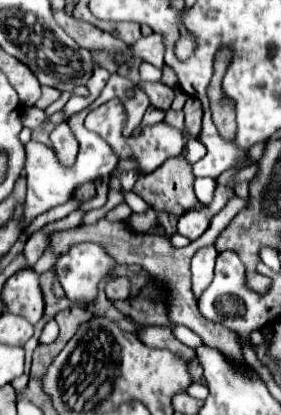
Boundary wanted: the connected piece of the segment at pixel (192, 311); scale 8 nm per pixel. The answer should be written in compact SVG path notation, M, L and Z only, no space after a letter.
M233 197L223 209L221 213L217 213L209 225L209 229L195 241L191 241L187 247L173 247L167 239L155 235L155 233L147 233L147 235L135 235L131 231L125 231L125 227L115 221L107 221L107 219L99 219L97 223L93 225L81 225L81 227L75 227L75 229L67 229L67 231L55 231L53 235L49 235L49 245L47 249L43 251L43 255L39 257L39 261L35 263L35 271L37 273L45 273L49 269L55 267L55 263L59 261L61 255L65 255L73 245L79 245L79 243L85 243L85 241L93 241L97 245L101 245L117 263L125 263L125 265L143 265L145 271L149 271L149 277L151 281L157 283L157 287L161 287L165 293L167 293L167 317L171 323L179 323L179 325L185 325L189 327L193 333L197 333L205 345L211 345L219 351L223 351L229 359L233 361L243 361L243 353L241 353L241 345L235 337L235 333L231 329L225 329L225 325L217 325L213 321L207 321L205 317L201 317L201 311L197 309L197 297L193 295L193 289L191 289L191 259L193 255L201 249L201 247L209 247L215 243L217 235L225 229L225 225L233 219L233 215L237 215L241 209L245 207L245 201L239 199L239 197Z

